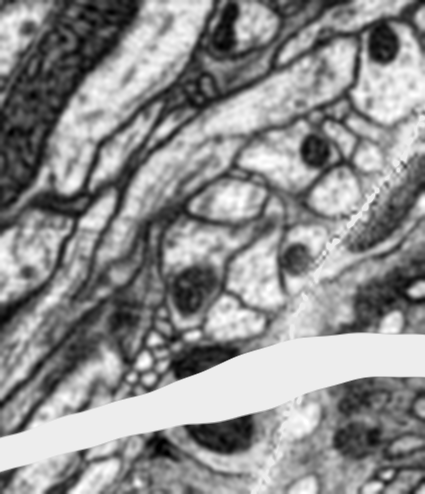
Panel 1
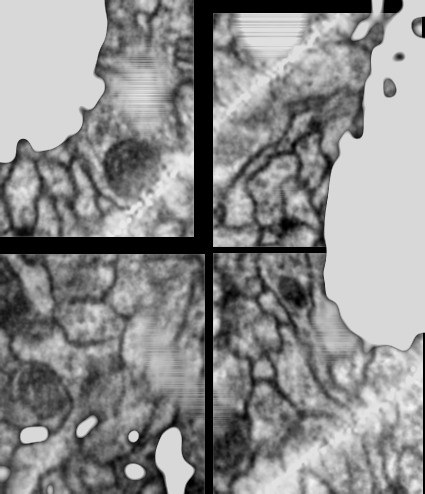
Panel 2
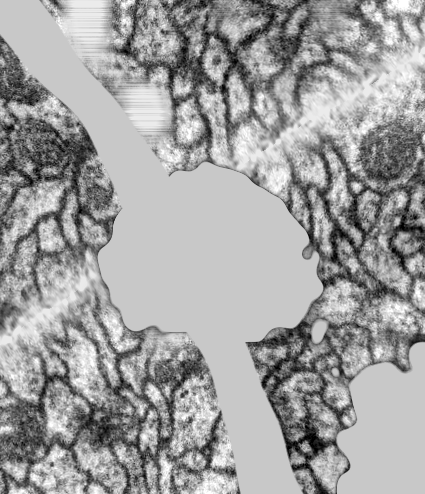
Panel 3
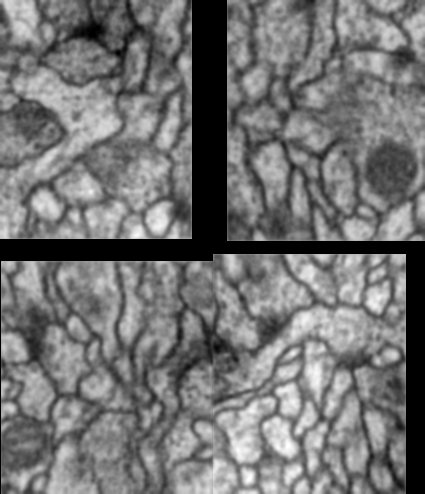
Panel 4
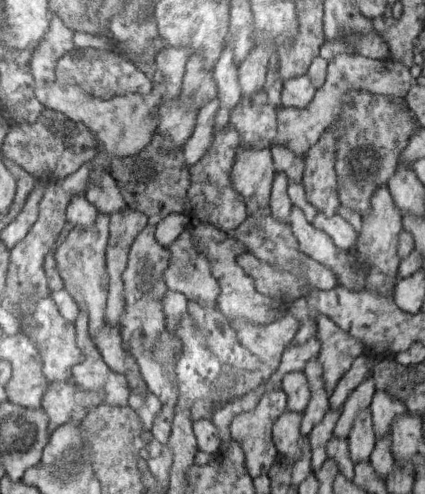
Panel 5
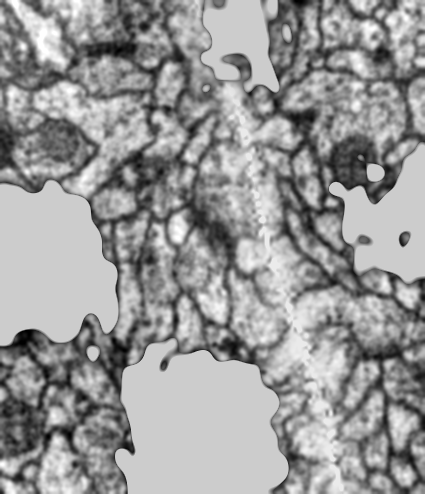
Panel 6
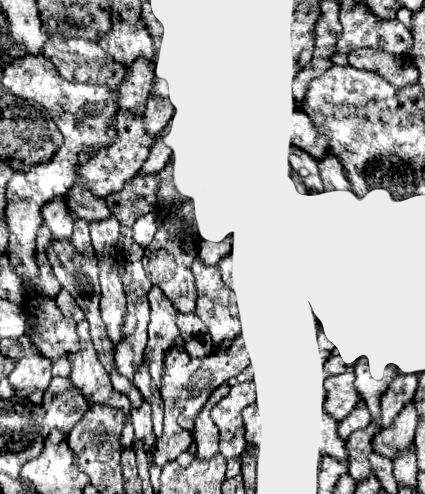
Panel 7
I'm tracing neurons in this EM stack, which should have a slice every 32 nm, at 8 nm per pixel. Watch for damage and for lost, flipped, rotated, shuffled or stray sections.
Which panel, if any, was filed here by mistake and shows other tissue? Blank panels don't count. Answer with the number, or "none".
1

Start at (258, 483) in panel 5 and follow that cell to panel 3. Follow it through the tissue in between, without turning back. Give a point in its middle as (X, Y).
(297, 459)

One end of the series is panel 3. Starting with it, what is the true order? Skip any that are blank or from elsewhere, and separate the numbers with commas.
3, 2, 7, 6, 4, 5

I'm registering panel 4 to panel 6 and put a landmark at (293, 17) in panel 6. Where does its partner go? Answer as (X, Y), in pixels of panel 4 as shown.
(305, 15)

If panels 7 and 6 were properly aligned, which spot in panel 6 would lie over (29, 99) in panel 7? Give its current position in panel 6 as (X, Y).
(56, 120)

